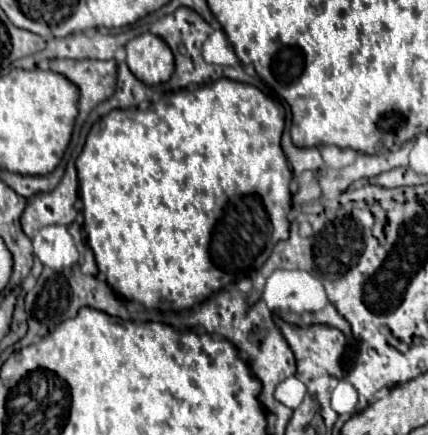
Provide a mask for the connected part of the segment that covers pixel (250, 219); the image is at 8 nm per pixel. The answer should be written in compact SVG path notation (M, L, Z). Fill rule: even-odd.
M221 78L213 84L199 86L195 90L177 90L167 92L159 102L159 106L149 110L113 110L93 124L85 148L77 158L77 174L79 174L79 192L83 200L83 228L87 232L89 246L95 254L97 268L105 270L109 286L123 298L135 300L145 308L175 308L185 310L193 304L209 298L213 292L223 286L247 278L257 262L265 262L271 254L271 248L279 240L289 238L289 220L287 214L291 210L291 168L287 164L285 152L281 148L281 134L285 126L285 108L281 102L265 96L259 88L235 80Z

